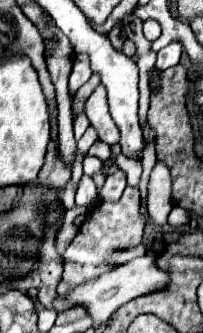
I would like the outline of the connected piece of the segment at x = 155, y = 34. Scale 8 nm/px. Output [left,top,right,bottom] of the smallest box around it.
[144,19,160,41]

